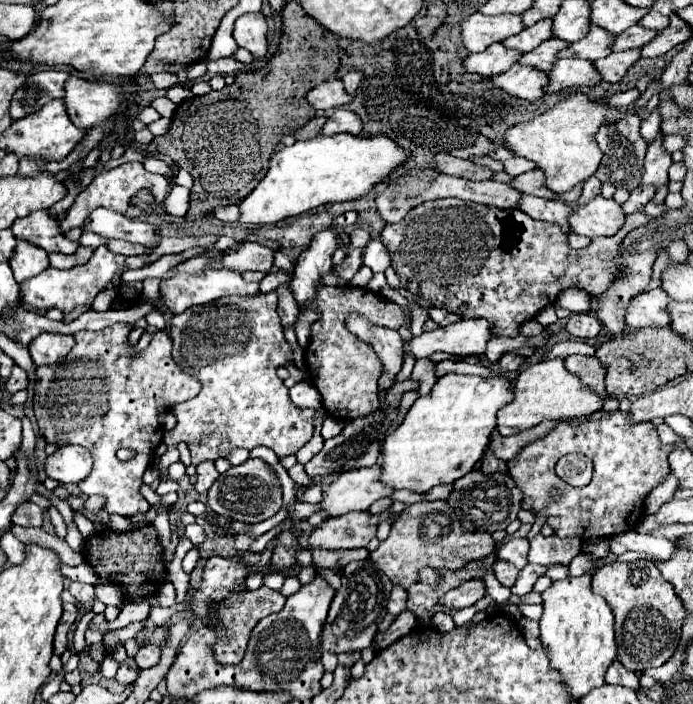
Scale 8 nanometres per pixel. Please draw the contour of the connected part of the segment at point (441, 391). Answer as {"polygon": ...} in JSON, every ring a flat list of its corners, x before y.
{"polygon":[[448,373,438,379,428,397,418,397,398,429,384,439,380,453,382,485,424,493,436,485,452,483,474,469,482,459,496,427,496,413,512,399,506,377,472,377]]}

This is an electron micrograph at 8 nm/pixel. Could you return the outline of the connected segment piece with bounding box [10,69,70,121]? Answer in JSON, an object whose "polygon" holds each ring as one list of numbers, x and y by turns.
{"polygon":[[48,69,38,71,26,79,26,83,14,93,12,105,10,105,10,117,22,119,30,113,36,113,42,109,44,103,64,97,64,83,70,77,68,71]]}

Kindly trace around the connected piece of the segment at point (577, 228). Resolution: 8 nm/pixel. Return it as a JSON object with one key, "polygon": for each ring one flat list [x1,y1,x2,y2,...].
{"polygon":[[598,195,588,203,578,205,570,213,568,223,578,235,586,235,590,239,600,235,610,237,624,225,624,213,614,199,604,199]]}

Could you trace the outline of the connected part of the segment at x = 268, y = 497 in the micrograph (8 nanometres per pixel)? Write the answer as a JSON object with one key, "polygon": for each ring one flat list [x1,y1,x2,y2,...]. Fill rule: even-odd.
{"polygon":[[250,459,238,467,230,467,214,481,208,491,208,507,218,515,232,517,236,521,260,523,272,517,282,507,282,485,268,463,264,463,262,459]]}

